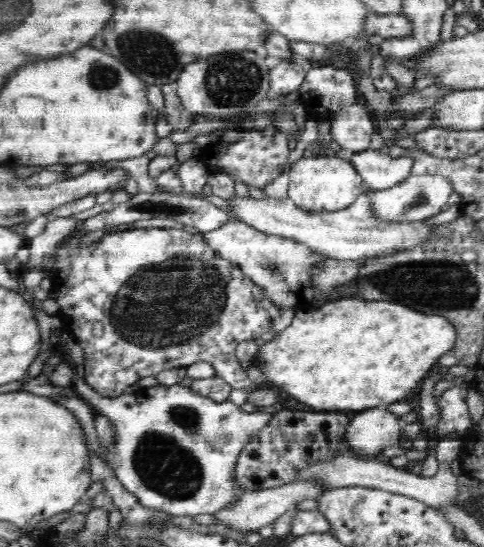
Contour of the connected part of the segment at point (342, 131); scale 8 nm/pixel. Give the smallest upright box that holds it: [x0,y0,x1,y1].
[330,101,377,152]

